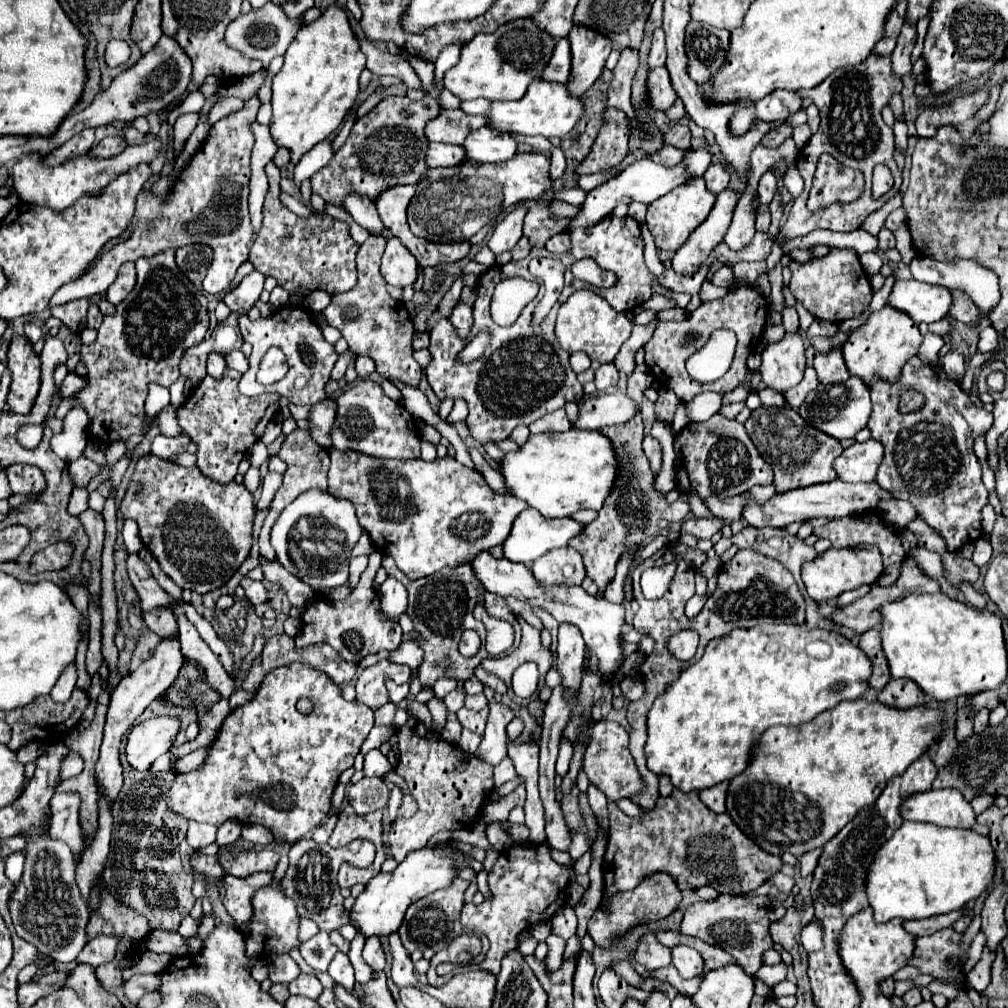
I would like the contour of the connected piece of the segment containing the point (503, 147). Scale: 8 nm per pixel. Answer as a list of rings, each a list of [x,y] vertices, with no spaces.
[[[490,126],[474,130],[466,140],[464,148],[470,160],[486,164],[486,162],[506,162],[518,154],[518,144],[510,134],[502,134],[498,130],[490,130]]]

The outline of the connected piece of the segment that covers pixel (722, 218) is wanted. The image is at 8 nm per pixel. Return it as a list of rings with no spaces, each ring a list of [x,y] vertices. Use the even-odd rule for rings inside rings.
[[[730,190],[718,194],[710,216],[690,234],[690,238],[674,254],[672,270],[676,274],[690,276],[698,266],[702,266],[702,262],[712,254],[714,246],[722,242],[730,226],[736,202],[738,202],[738,194]]]

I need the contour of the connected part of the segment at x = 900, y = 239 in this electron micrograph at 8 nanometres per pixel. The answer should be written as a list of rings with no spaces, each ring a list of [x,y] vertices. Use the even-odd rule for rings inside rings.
[[[902,226],[900,230],[894,232],[894,236],[896,236],[896,248],[898,248],[900,254],[902,254],[902,262],[908,264],[908,262],[911,262],[914,258],[914,254],[916,254],[916,250],[914,250],[914,246],[912,246],[912,236],[910,236],[908,228]]]

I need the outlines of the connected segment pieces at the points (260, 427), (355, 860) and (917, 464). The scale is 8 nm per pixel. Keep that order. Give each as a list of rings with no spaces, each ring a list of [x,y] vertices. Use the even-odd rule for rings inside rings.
[[[226,368],[222,380],[214,380],[212,376],[206,376],[200,386],[192,392],[192,396],[178,408],[176,418],[182,430],[198,442],[198,462],[202,474],[216,482],[230,482],[236,476],[240,460],[244,460],[246,452],[252,448],[254,442],[258,442],[264,434],[266,424],[276,416],[278,412],[278,394],[260,394],[260,396],[244,396],[238,390],[240,372]]]
[[[302,838],[290,848],[290,866],[282,878],[282,892],[286,894],[286,898],[292,898],[296,902],[300,918],[314,920],[318,928],[326,932],[342,928],[350,920],[350,914],[342,906],[344,898],[336,880],[338,868],[346,860],[354,866],[370,866],[374,860],[374,844],[368,840],[354,840],[344,848],[332,848],[328,844],[318,844],[314,840]]]
[[[916,356],[906,362],[898,382],[874,378],[870,394],[874,410],[868,428],[872,438],[884,446],[884,460],[876,476],[878,484],[896,498],[910,502],[920,518],[946,538],[948,550],[956,552],[960,546],[978,540],[984,534],[980,510],[988,502],[988,490],[982,484],[974,440],[992,426],[992,412],[974,406],[970,396],[948,380],[940,364],[928,366]],[[908,388],[922,392],[926,402],[922,410],[902,414],[900,396]]]

